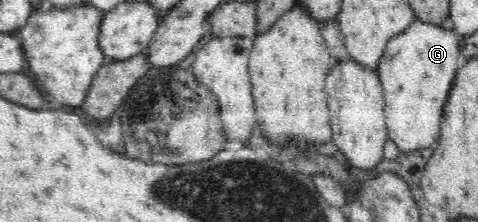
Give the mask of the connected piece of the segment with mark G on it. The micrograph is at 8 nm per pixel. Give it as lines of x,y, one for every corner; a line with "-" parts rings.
415,20
389,41
376,67
384,95
388,137
401,152
430,150
440,136
443,106
462,64
460,39
455,30

